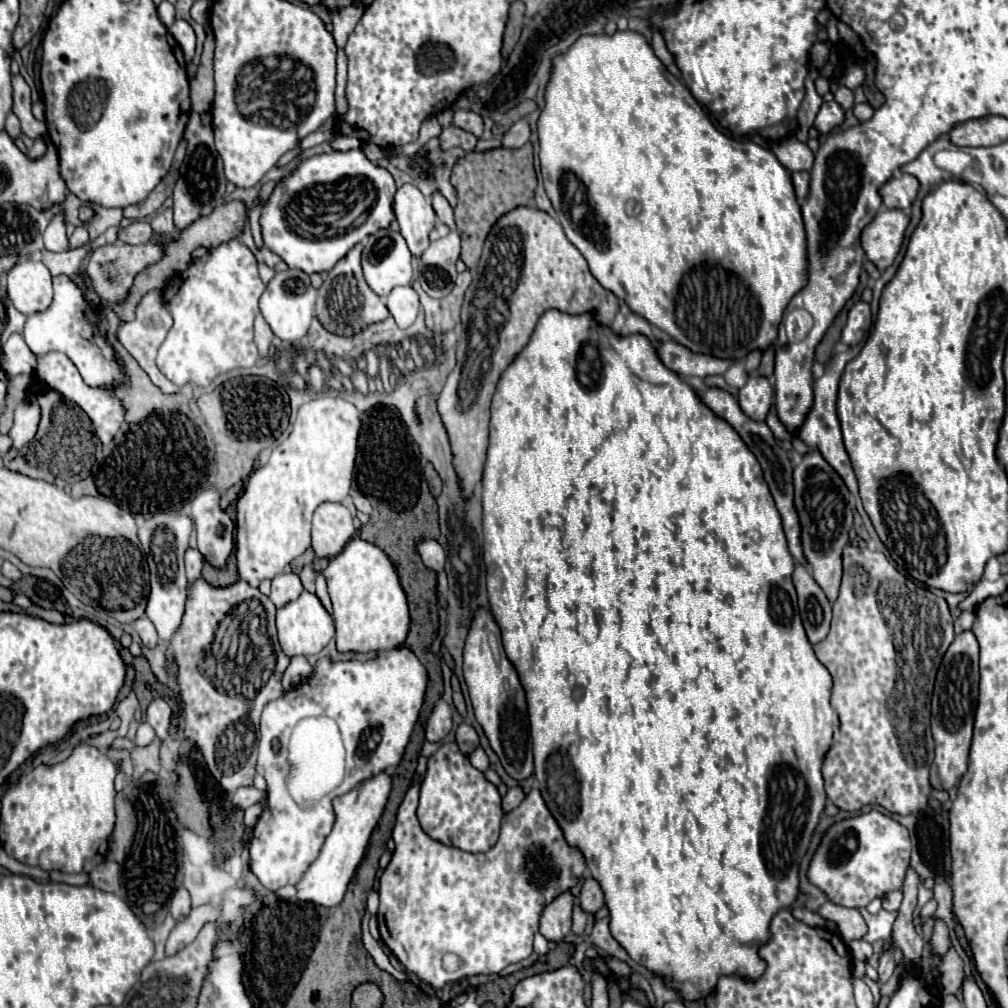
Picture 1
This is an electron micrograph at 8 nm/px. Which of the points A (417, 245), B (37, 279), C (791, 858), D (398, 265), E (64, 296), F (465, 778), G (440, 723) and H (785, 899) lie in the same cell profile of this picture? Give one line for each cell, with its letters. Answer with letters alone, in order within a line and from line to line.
A
B
C H
D
E
F
G

